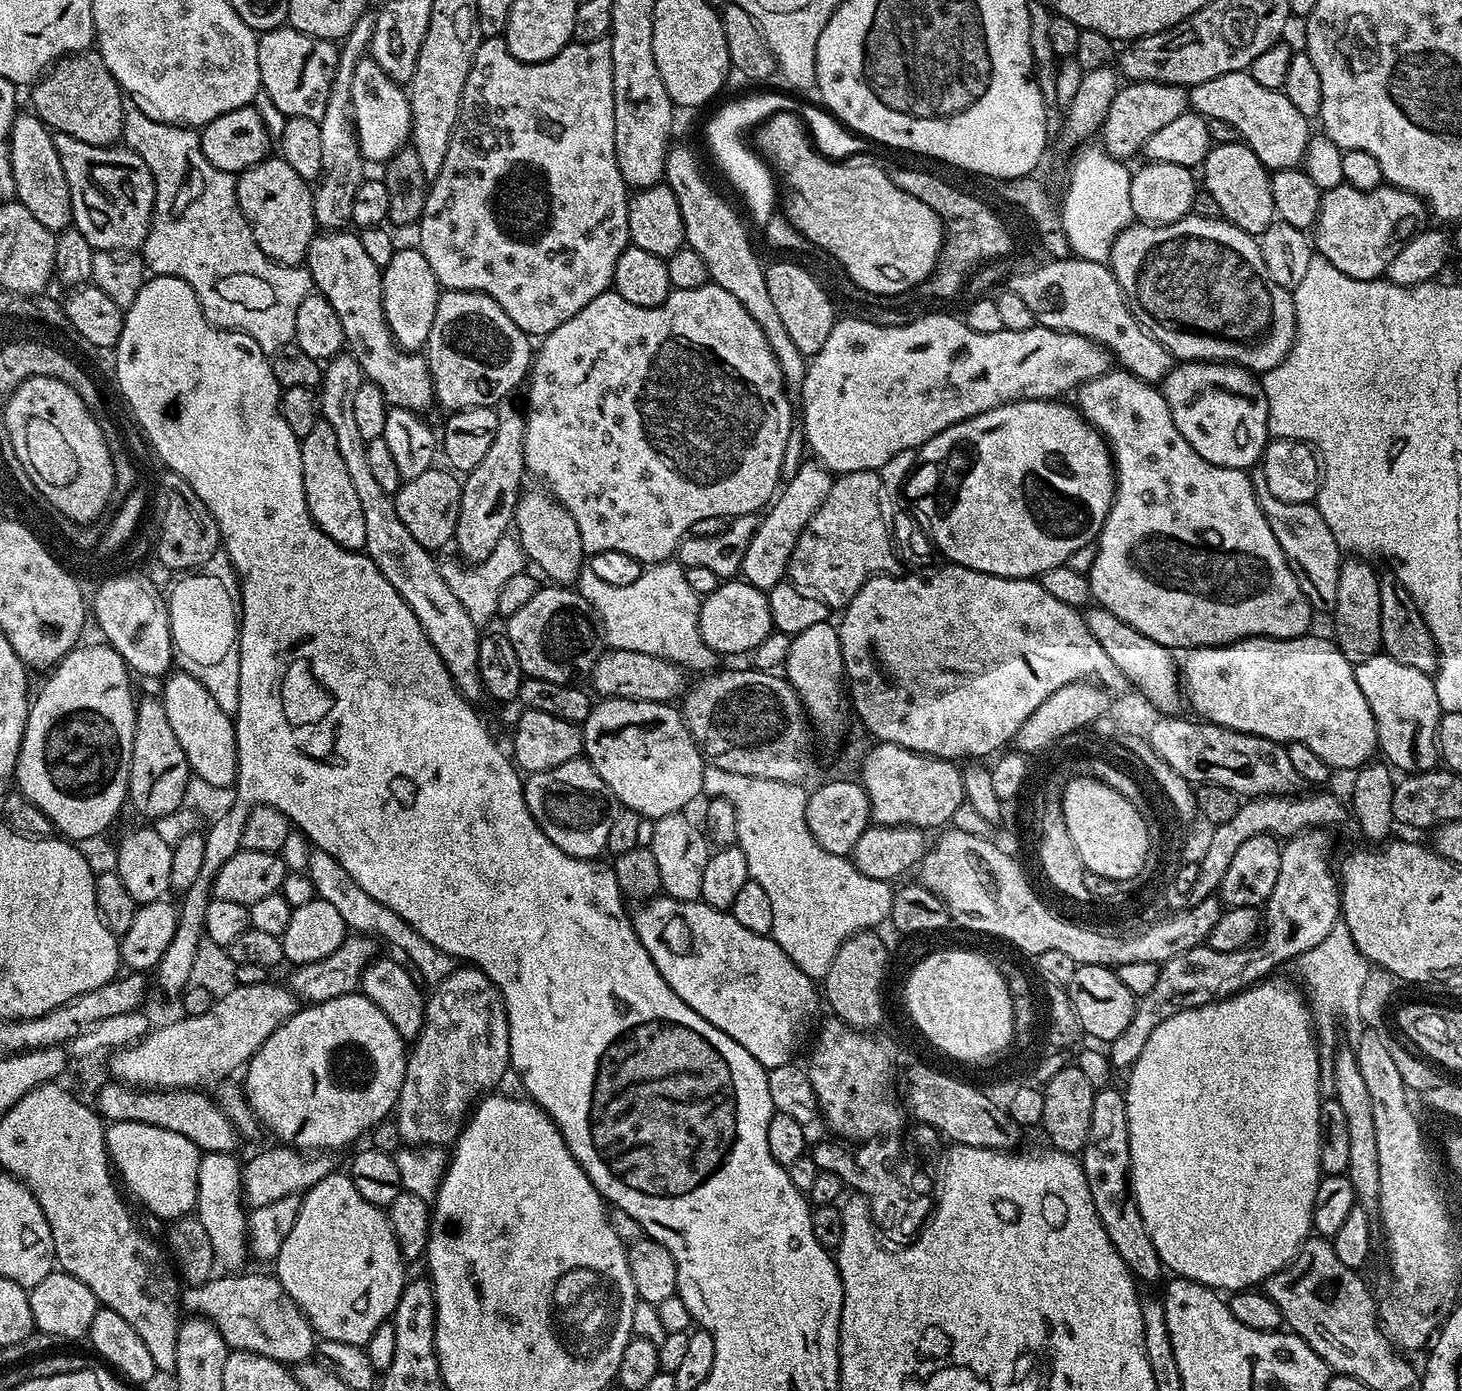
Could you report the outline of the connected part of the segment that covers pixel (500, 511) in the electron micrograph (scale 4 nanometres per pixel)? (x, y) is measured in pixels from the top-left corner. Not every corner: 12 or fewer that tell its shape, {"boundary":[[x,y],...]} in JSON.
{"boundary":[[524,413],[498,430],[462,480],[454,548],[469,565],[509,535],[526,469]]}

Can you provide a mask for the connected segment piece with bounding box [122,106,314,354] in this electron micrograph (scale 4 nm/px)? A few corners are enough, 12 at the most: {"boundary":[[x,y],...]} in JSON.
{"boundary":[[124,110],[156,201],[142,259],[264,352],[296,338],[307,267],[254,242],[199,131]]}

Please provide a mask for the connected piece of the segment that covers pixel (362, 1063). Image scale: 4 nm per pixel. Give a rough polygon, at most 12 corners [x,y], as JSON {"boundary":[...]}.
{"boundary":[[362,994],[301,1007],[243,1069],[277,1141],[389,1119],[406,1041]]}

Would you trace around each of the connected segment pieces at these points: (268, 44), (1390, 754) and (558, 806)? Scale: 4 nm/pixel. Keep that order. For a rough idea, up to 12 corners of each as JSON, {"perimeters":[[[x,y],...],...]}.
{"perimeters":[[[281,26],[258,36],[263,95],[319,122],[340,57]],[[1385,654],[1354,671],[1379,755],[1433,771],[1442,715],[1435,679]],[[587,758],[524,780],[558,850],[605,851],[618,801]]]}

